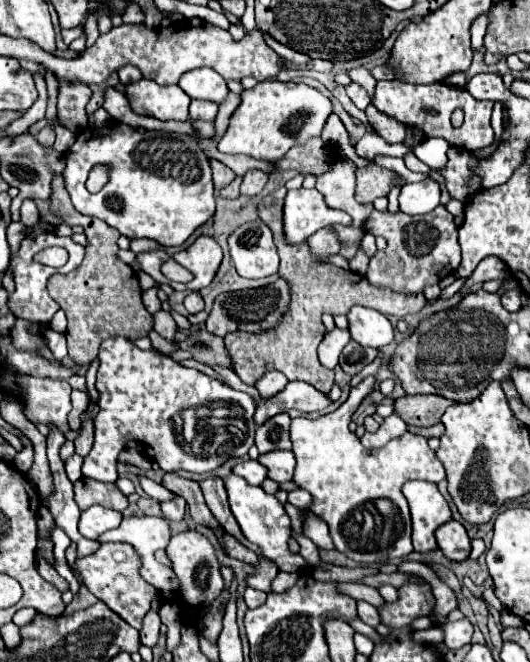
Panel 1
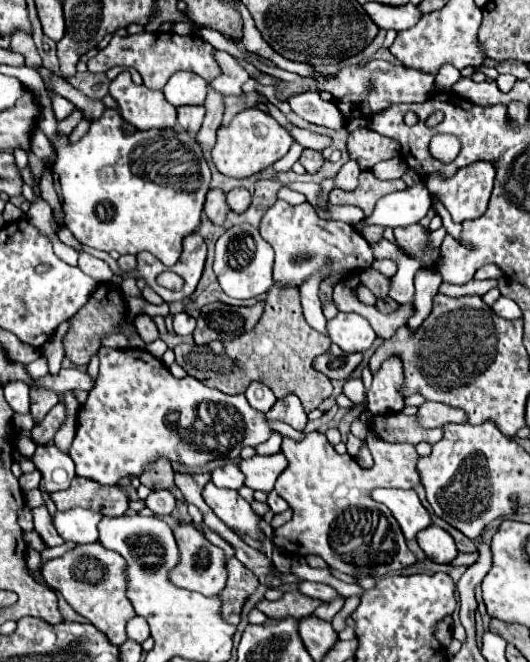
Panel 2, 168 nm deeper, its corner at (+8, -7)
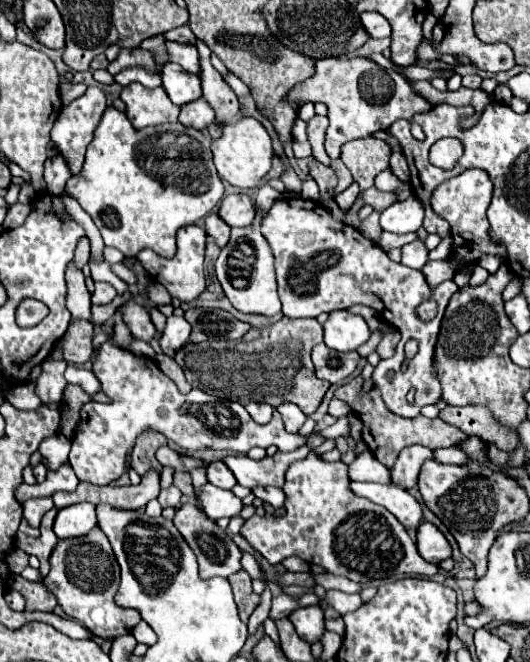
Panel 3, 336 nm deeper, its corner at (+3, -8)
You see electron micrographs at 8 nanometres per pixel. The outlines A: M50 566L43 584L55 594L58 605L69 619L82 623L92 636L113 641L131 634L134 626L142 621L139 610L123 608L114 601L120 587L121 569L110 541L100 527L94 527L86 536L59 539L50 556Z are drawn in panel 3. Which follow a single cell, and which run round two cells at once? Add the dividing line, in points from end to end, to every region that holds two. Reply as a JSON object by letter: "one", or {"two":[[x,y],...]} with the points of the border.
{"A":"one"}

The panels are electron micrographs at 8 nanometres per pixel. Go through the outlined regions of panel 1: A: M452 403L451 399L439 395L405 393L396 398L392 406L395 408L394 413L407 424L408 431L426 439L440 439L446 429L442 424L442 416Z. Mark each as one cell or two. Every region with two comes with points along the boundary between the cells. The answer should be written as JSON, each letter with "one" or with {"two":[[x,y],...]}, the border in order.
{"A":{"two":[[441,423],[419,428],[412,425],[408,427]]}}

